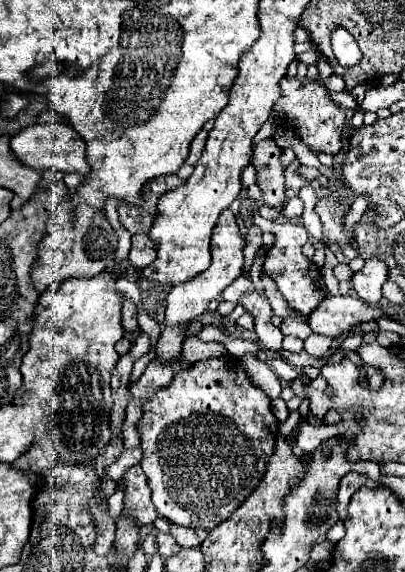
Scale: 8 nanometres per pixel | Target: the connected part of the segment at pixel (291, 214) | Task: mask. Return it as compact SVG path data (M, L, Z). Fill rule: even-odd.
M294 197L288 201L285 208L283 209L282 214L286 218L295 218L300 217L303 212L303 205L301 204L301 199L298 197Z

